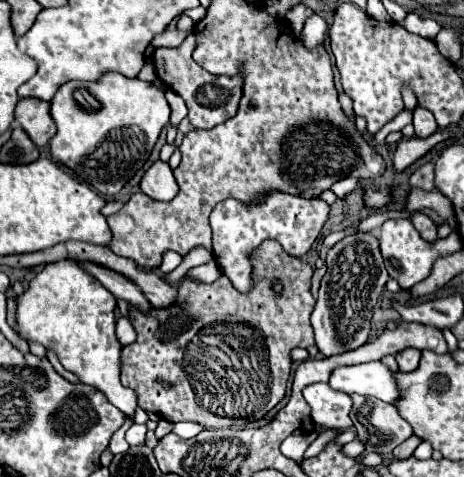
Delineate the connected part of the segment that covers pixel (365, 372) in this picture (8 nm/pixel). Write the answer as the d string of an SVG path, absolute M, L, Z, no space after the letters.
M368 361L360 365L350 367L336 367L332 371L328 385L334 391L342 393L360 393L360 395L372 395L386 403L394 403L400 393L394 383L392 371L382 361Z

